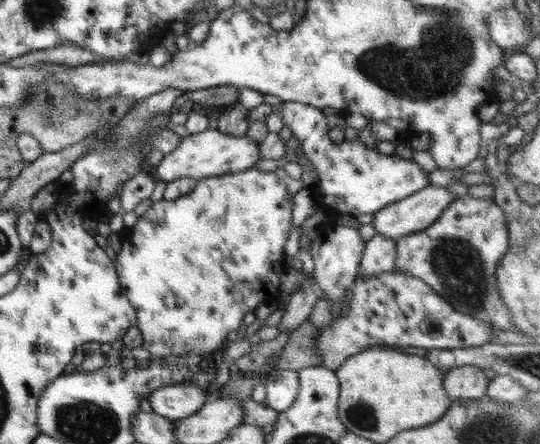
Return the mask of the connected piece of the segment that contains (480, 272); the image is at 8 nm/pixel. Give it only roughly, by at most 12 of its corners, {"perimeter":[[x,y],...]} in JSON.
{"perimeter":[[458,197],[395,242],[393,271],[464,315],[518,331],[495,281],[508,250],[492,198]]}

